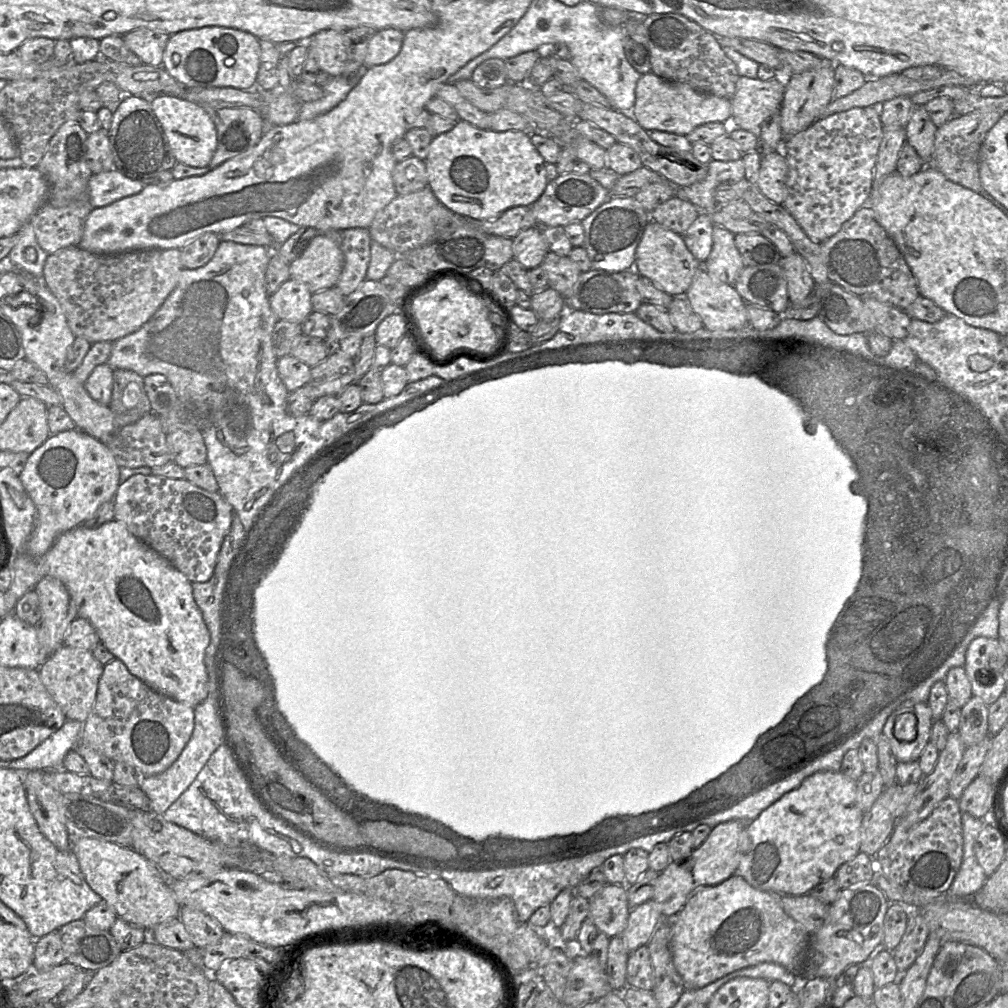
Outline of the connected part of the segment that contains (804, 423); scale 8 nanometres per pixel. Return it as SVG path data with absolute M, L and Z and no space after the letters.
M605 361L605 362L600 362L600 363L588 363L588 364L568 364L568 365L563 365L563 366L547 366L547 367L544 367L544 368L542 368L542 369L538 369L538 370L533 370L533 371L528 371L528 372L525 372L525 373L521 373L521 374L514 374L514 375L511 375L511 376L509 376L509 377L505 377L505 378L502 378L502 379L500 379L500 380L496 380L496 381L489 381L489 382L486 382L486 383L484 383L484 384L481 384L481 385L478 385L478 386L475 386L475 387L472 387L472 388L470 388L470 389L468 389L468 390L466 390L466 391L464 391L464 392L463 392L463 393L461 393L461 394L459 394L459 395L458 395L458 396L453 396L453 397L446 397L446 398L443 398L443 399L441 399L441 400L440 400L440 401L438 401L438 402L437 402L437 403L435 403L435 404L433 404L433 405L432 405L432 406L430 406L430 407L428 407L428 408L427 408L427 409L425 409L425 410L423 410L423 411L422 411L422 412L419 412L419 413L416 413L416 414L414 414L414 415L412 415L412 416L410 416L410 417L409 417L409 418L407 418L407 419L406 419L406 420L404 420L404 421L403 421L403 422L401 422L401 423L400 423L400 424L398 424L398 425L397 425L397 426L395 426L395 427L389 427L389 428L384 428L384 429L381 429L381 430L380 430L380 431L379 431L379 432L378 432L378 433L377 433L377 434L376 434L376 435L375 435L375 436L374 436L374 437L373 437L373 439L372 439L372 440L371 440L371 441L370 441L370 442L368 442L368 443L367 443L367 444L366 444L366 445L364 445L364 446L363 446L363 447L361 447L361 448L360 448L360 449L359 449L359 450L358 450L358 451L356 451L356 452L355 452L355 453L354 453L354 454L352 454L352 455L351 455L351 456L349 456L349 457L348 457L348 458L347 458L347 459L346 459L346 460L345 460L345 461L343 461L343 462L342 462L342 463L340 463L340 464L338 464L338 465L337 465L337 466L335 466L335 467L334 467L334 468L332 468L332 469L331 469L331 470L330 470L330 471L329 471L329 472L328 472L328 474L327 474L327 475L326 475L326 476L325 476L325 477L324 477L324 478L323 478L323 480L322 480L322 481L321 481L321 483L320 483L320 484L319 484L319 485L318 485L318 486L317 486L317 488L316 488L316 490L315 490L315 492L314 492L314 494L313 494L313 498L312 498L312 502L311 502L311 505L310 505L310 507L309 507L309 509L308 509L308 511L307 511L307 512L306 512L306 514L305 514L305 516L304 516L304 518L303 518L303 520L302 520L302 522L301 522L301 524L300 524L300 526L299 526L299 528L298 528L298 529L297 529L297 531L296 531L296 532L295 532L295 533L294 533L294 535L293 535L293 536L292 536L292 537L291 537L291 539L290 539L290 541L289 541L289 542L288 542L288 544L287 544L287 546L286 546L286 548L285 548L285 550L284 550L284 552L283 552L283 554L282 554L282 556L281 556L281 558L280 558L280 559L279 559L279 561L278 561L278 563L277 563L277 565L276 565L276 566L275 566L275 568L274 568L274 569L273 569L273 570L272 570L272 571L271 571L271 572L270 572L270 573L269 573L269 574L268 574L268 575L267 575L267 576L266 576L266 578L265 578L265 579L264 579L264 580L263 580L263 581L262 581L262 583L261 583L261 584L260 584L260 585L259 585L259 587L258 587L258 588L257 588L257 590L256 590L256 593L255 593L255 605L256 605L256 615L255 615L255 623L256 623L256 639L257 639L257 642L258 642L258 645L259 645L259 647L260 647L260 649L261 649L261 650L262 650L262 652L263 652L263 654L264 654L264 656L265 656L265 658L266 658L266 661L267 661L267 664L268 664L268 668L269 668L269 671L270 671L270 673L271 673L271 676L272 676L272 678L273 678L273 681L274 681L274 685L275 685L275 692L276 692L276 700L277 700L277 704L278 704L278 708L279 708L279 709L280 709L280 711L281 711L281 712L282 712L282 713L283 713L283 714L284 714L284 715L285 715L285 717L286 717L286 718L287 718L287 720L288 720L288 721L289 721L289 723L290 723L290 724L291 724L291 725L292 725L292 727L293 727L293 728L294 728L294 730L295 730L295 731L296 731L296 733L297 733L297 734L298 734L298 736L299 736L299 737L300 737L300 738L301 738L301 739L302 739L302 740L304 740L304 741L305 741L305 742L306 742L306 743L307 743L307 744L308 744L308 745L309 745L309 746L310 746L310 747L311 747L311 748L312 748L312 749L313 749L313 750L314 750L314 751L315 751L315 752L316 752L316 753L317 753L317 754L318 754L318 755L319 755L319 756L320 756L320 757L321 757L321 758L322 758L322 759L323 759L323 760L324 760L324 761L325 761L325 762L326 762L326 763L327 763L327 764L329 764L329 765L330 765L330 766L331 766L331 767L332 767L332 768L333 768L333 769L334 769L334 770L336 770L336 771L337 771L337 772L338 772L338 773L339 773L339 774L340 774L340 775L341 775L341 776L342 776L342 777L343 777L343 778L344 778L344 779L345 779L345 780L346 780L346 781L347 781L347 782L348 782L348 783L349 783L349 784L350 784L350 785L352 785L352 786L353 786L353 787L354 787L354 788L355 788L355 789L356 789L356 790L358 790L358 791L359 791L359 792L361 792L361 793L363 793L363 794L366 794L366 795L367 795L367 796L369 796L369 797L371 797L371 798L373 798L373 799L376 799L376 800L379 800L379 801L383 801L383 802L387 802L387 803L390 803L390 804L393 804L393 805L396 805L396 806L397 806L397 807L399 807L399 808L400 808L400 809L401 809L401 810L402 810L402 811L404 811L404 812L409 812L409 813L419 813L419 814L423 814L423 815L426 815L426 816L429 816L429 817L432 817L432 818L435 818L435 819L437 819L437 820L439 820L439 821L440 821L440 822L442 822L442 823L444 823L444 824L446 824L446 825L447 825L447 826L449 826L449 827L451 827L451 828L452 828L452 829L454 829L454 830L455 830L455 831L457 831L457 832L458 832L458 833L460 833L460 834L462 834L462 835L464 835L464 836L468 836L468 837L471 837L471 838L473 838L473 839L476 839L476 840L482 840L482 839L485 839L485 838L486 838L486 837L488 837L488 836L491 836L491 835L495 835L495 834L503 834L503 835L508 835L508 836L513 836L513 837L518 837L518 838L525 838L525 839L537 839L537 838L541 838L541 837L547 837L547 836L551 836L551 835L567 835L567 834L570 834L570 833L580 833L580 832L583 832L583 831L585 831L585 830L587 830L587 829L589 829L589 828L590 828L590 827L591 827L591 826L592 826L592 825L594 825L594 824L595 824L595 823L597 823L597 822L598 822L598 821L600 821L600 820L602 820L602 819L603 819L603 818L604 818L604 817L606 817L606 816L609 816L609 815L613 815L613 814L639 814L639 813L642 813L642 812L644 812L644 811L649 811L649 810L651 810L651 809L655 809L655 808L659 808L659 807L661 807L661 806L663 806L663 805L665 805L665 804L668 804L668 803L671 803L671 802L674 802L674 801L677 801L677 800L679 800L679 799L681 799L681 798L683 798L683 797L685 797L685 796L686 796L686 795L688 795L688 794L689 794L689 793L690 793L690 792L691 792L691 791L693 791L693 790L694 790L694 789L696 789L696 788L698 788L698 787L700 787L700 786L702 786L702 785L703 785L703 784L705 784L705 783L706 783L706 782L707 782L707 781L709 781L709 780L711 780L711 779L713 779L713 778L715 778L715 777L716 777L716 776L718 776L718 775L719 775L719 774L721 774L721 773L723 773L723 772L724 772L724 771L725 771L725 770L726 770L726 769L728 769L728 768L729 768L729 767L730 767L730 766L731 766L731 765L733 765L733 764L734 764L734 763L736 763L736 762L737 762L737 761L739 761L739 760L740 760L740 759L741 759L741 758L742 758L742 757L743 757L743 756L744 756L744 755L745 755L745 754L746 754L746 753L747 753L747 752L748 752L748 751L749 751L749 750L750 750L750 749L751 749L751 747L752 747L752 746L753 746L753 744L754 744L754 742L755 742L755 741L756 741L756 739L757 739L757 738L758 738L758 736L759 736L759 735L761 735L761 734L762 734L762 733L764 733L764 732L765 732L765 731L767 731L767 730L768 730L768 729L770 729L770 728L772 728L772 727L774 727L774 726L776 726L776 725L777 725L777 724L778 724L778 723L779 723L779 722L780 722L780 721L781 721L781 720L782 720L782 719L783 719L783 717L784 717L784 716L785 716L785 715L786 715L786 713L787 713L787 712L788 712L788 711L789 711L789 710L790 710L790 708L791 708L791 706L792 706L792 705L793 705L793 703L794 703L794 702L795 702L795 701L796 701L796 700L797 700L797 699L798 699L798 698L799 698L799 697L800 697L800 696L802 696L802 695L803 695L803 694L804 694L804 693L805 693L805 692L807 692L807 691L808 691L808 690L809 690L809 689L810 689L810 688L811 688L811 687L813 687L813 686L814 686L814 685L816 685L816 684L817 684L817 683L819 683L819 682L820 682L820 681L821 681L821 679L822 679L822 678L823 678L823 676L824 676L824 674L825 674L825 671L826 671L826 659L825 659L825 642L826 642L826 638L827 638L827 634L828 634L828 632L829 632L829 630L830 630L830 628L831 628L831 626L832 626L832 625L833 625L833 623L834 623L834 621L835 621L835 619L836 619L836 617L837 617L837 616L838 616L838 614L839 614L839 613L840 613L840 611L841 611L841 610L842 610L842 608L843 608L843 606L844 606L844 604L845 604L845 602L846 602L846 601L847 601L847 600L848 600L848 599L849 599L849 597L850 597L850 596L851 596L851 595L852 595L852 594L853 594L853 592L854 592L854 590L855 590L855 588L856 588L856 586L857 586L857 583L858 583L858 581L859 581L859 579L860 579L860 575L861 575L861 561L862 561L862 551L861 551L861 544L862 544L862 532L863 532L863 521L864 521L864 517L865 517L865 513L866 513L866 508L867 508L867 503L866 503L866 500L865 500L865 499L864 499L864 498L863 498L863 497L862 497L862 496L860 496L860 495L859 495L859 484L858 484L858 476L857 476L857 472L856 472L856 470L855 470L855 468L854 468L854 465L853 465L853 464L852 464L852 462L851 462L851 460L850 460L850 459L849 459L849 457L848 457L848 456L847 456L847 455L846 455L846 454L845 454L845 453L844 453L844 452L842 452L842 451L841 451L841 450L840 450L840 449L839 449L839 448L838 448L838 446L837 446L837 445L836 445L836 443L835 443L835 442L834 442L834 440L833 440L833 438L832 438L832 436L831 436L831 434L830 434L830 432L829 432L829 430L828 430L828 429L827 429L827 427L826 427L826 426L825 426L825 425L824 425L824 424L823 424L823 423L821 423L821 422L819 422L819 421L816 421L816 420L813 420L813 419L811 419L811 418L810 418L810 417L809 417L809 416L808 416L808 415L807 415L807 414L806 414L806 412L805 412L805 410L804 410L804 409L803 409L803 407L802 407L802 406L801 406L801 405L800 405L800 404L799 404L799 403L798 403L798 402L797 402L797 401L796 401L796 400L795 400L795 399L793 399L793 398L792 398L792 397L790 397L790 396L788 396L788 395L786 395L786 394L784 394L784 393L782 393L782 392L780 392L780 391L779 391L779 390L777 390L777 389L775 389L775 388L772 388L772 387L770 387L770 386L768 386L768 385L767 385L767 384L765 384L765 383L763 383L763 382L762 382L762 381L761 381L761 380L759 380L759 379L758 379L758 378L756 378L756 377L743 377L743 376L735 376L735 375L731 375L731 374L729 374L729 373L726 373L726 372L723 372L723 371L719 371L719 370L708 370L708 369L703 369L703 368L698 368L698 367L675 367L675 368L670 368L670 367L665 367L665 366L660 366L660 365L655 365L655 364L650 364L650 363L647 363L647 362L638 362L638 363L635 363L635 364L625 364L625 363L623 363L623 362L620 362L620 361Z

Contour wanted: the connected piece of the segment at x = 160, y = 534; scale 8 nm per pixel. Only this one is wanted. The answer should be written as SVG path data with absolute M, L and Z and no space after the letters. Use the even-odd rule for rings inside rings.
M135 474L119 485L113 501L115 520L124 523L133 535L165 557L190 582L205 582L211 578L233 517L232 506L219 492L208 492L186 479Z

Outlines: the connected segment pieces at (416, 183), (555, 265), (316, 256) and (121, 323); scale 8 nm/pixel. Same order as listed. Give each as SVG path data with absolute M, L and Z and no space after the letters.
M412 155L396 163L393 182L398 195L406 195L428 187L424 160Z
M550 251L540 266L548 280L548 286L558 291L564 298L571 295L574 285L583 273L569 256L560 256Z
M318 233L305 250L289 264L290 279L304 283L312 294L335 287L344 266L336 242Z
M68 247L49 254L43 267L43 282L59 301L75 337L82 337L94 344L116 340L136 332L162 305L175 288L180 271L180 249L134 250L119 254L98 254Z

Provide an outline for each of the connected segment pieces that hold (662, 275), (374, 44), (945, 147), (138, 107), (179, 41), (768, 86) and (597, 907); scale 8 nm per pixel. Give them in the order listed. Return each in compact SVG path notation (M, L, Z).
M650 221L635 254L634 270L650 279L659 289L673 297L684 296L701 263L688 250L683 236Z
M396 28L376 31L369 41L364 66L385 64L396 57L401 50L404 33Z
M978 110L963 116L953 116L937 128L929 166L938 170L949 181L981 193L983 186L979 175L980 150L987 133L1003 114L996 110Z
M122 96L122 101L113 112L112 122L107 131L111 152L113 155L114 168L130 179L149 184L164 170L171 170L177 163L168 144L163 128L154 114L149 98L138 96Z
M220 26L181 31L170 35L162 66L185 87L254 90L261 66L259 39L251 33Z
M741 76L731 99L730 124L757 133L765 120L779 112L784 91L782 76L766 81Z
M606 884L589 899L589 914L599 932L610 939L621 936L628 922L630 907L627 885Z

